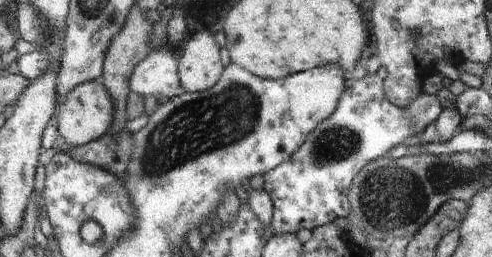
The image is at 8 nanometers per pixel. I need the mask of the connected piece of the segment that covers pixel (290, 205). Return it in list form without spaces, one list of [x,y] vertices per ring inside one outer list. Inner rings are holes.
[[[367,74],[363,78],[355,79],[347,76],[345,89],[339,103],[329,119],[319,123],[307,139],[297,148],[297,151],[287,161],[265,174],[265,190],[270,195],[273,205],[271,224],[273,234],[297,233],[302,229],[315,229],[327,225],[337,218],[347,218],[351,213],[348,191],[357,172],[371,160],[384,156],[409,137],[423,133],[422,127],[407,115],[407,111],[391,103],[384,95],[384,80],[378,74]]]

